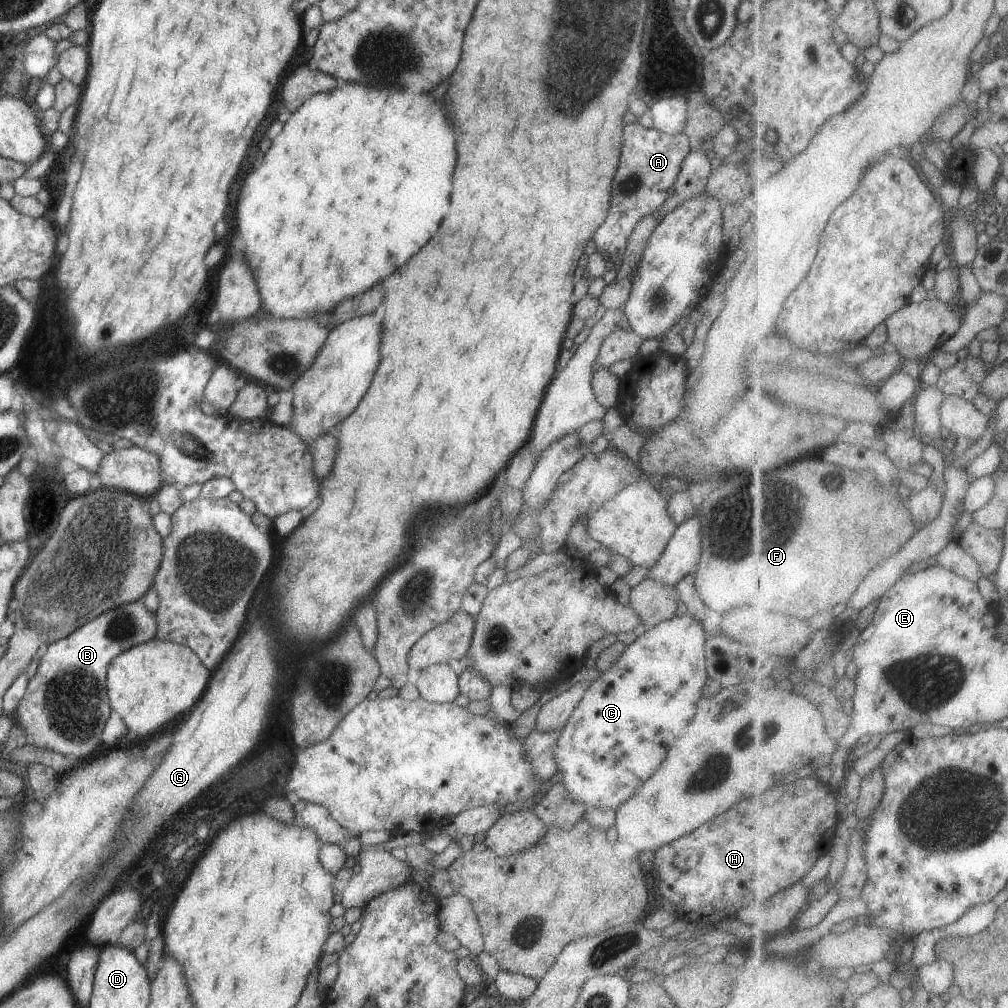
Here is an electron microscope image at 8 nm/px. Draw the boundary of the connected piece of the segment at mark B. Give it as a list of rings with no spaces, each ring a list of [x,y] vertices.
[[[140,600],[108,610],[64,639],[50,643],[16,714],[11,716],[24,726],[26,745],[82,760],[94,754],[102,743],[104,724],[113,712],[106,688],[110,662],[122,652],[155,639],[156,632],[154,613],[146,610]]]

